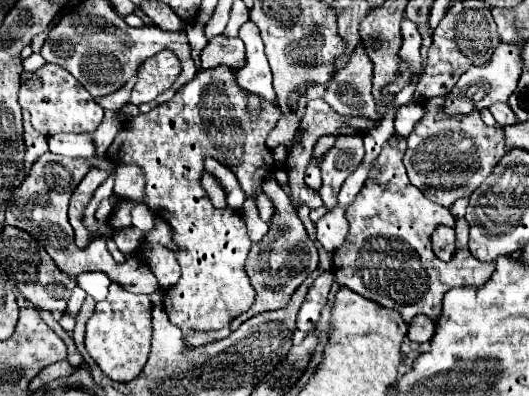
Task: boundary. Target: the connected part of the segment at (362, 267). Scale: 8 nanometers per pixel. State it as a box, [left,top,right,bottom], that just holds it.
[333,137,495,323]

